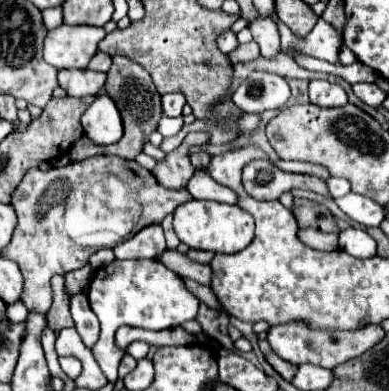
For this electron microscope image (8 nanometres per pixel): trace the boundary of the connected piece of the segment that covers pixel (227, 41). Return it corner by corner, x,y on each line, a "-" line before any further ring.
226,30
224,34
220,34
220,38
218,38
218,48
220,48
222,52
226,52
226,54
234,52
234,50
238,48
238,40
236,40
236,34
234,34
232,30

